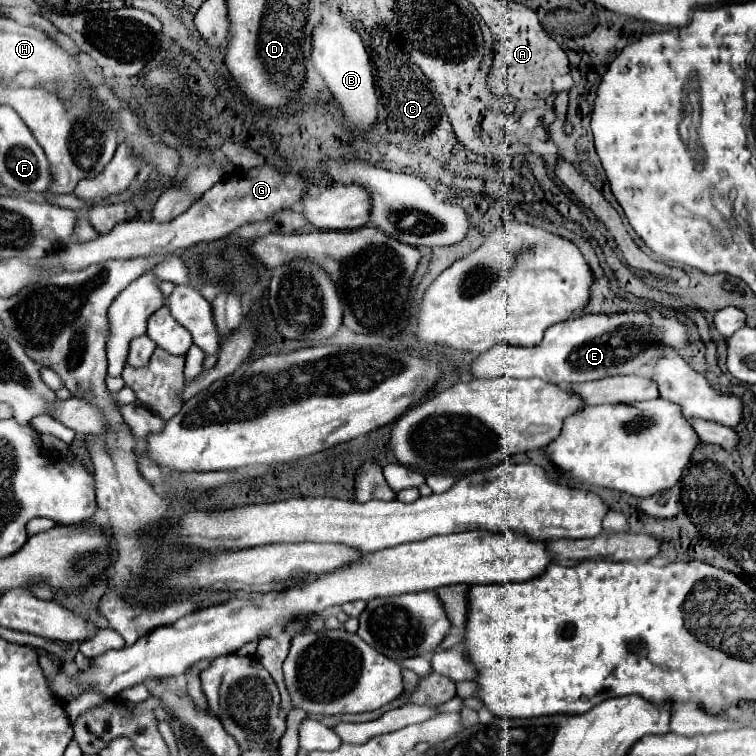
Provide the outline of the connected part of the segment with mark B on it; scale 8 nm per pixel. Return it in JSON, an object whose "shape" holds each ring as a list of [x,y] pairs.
{"shape":[[[340,21],[338,27],[332,27],[328,23],[320,23],[314,27],[312,61],[316,65],[316,71],[322,75],[328,89],[340,103],[346,119],[356,129],[372,127],[376,123],[376,105],[378,105],[378,97],[374,95],[374,83],[372,83],[372,67],[360,35],[352,29],[348,21]]]}

